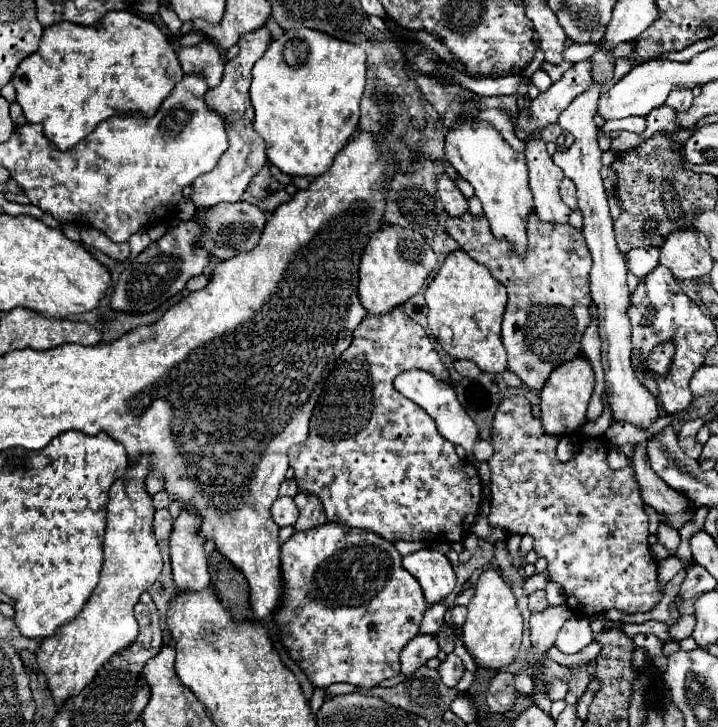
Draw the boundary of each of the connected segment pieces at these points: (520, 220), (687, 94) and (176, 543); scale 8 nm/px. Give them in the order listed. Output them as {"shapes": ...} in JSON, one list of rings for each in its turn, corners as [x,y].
{"shapes":[[[[461,115],[459,119],[461,121],[457,121],[457,127],[449,129],[445,135],[445,157],[475,189],[475,195],[483,203],[485,217],[491,223],[493,235],[497,239],[511,241],[515,251],[521,255],[527,249],[527,215],[533,211],[533,195],[529,191],[525,155],[511,149],[511,145],[491,123],[477,121],[469,115]]],[[[673,91],[673,95],[669,95],[667,105],[673,107],[675,111],[689,111],[693,103],[693,91]]],[[[189,507],[181,509],[169,537],[173,579],[179,591],[201,591],[209,585],[211,577],[203,545],[205,537],[201,535],[201,515],[191,513]]]]}

